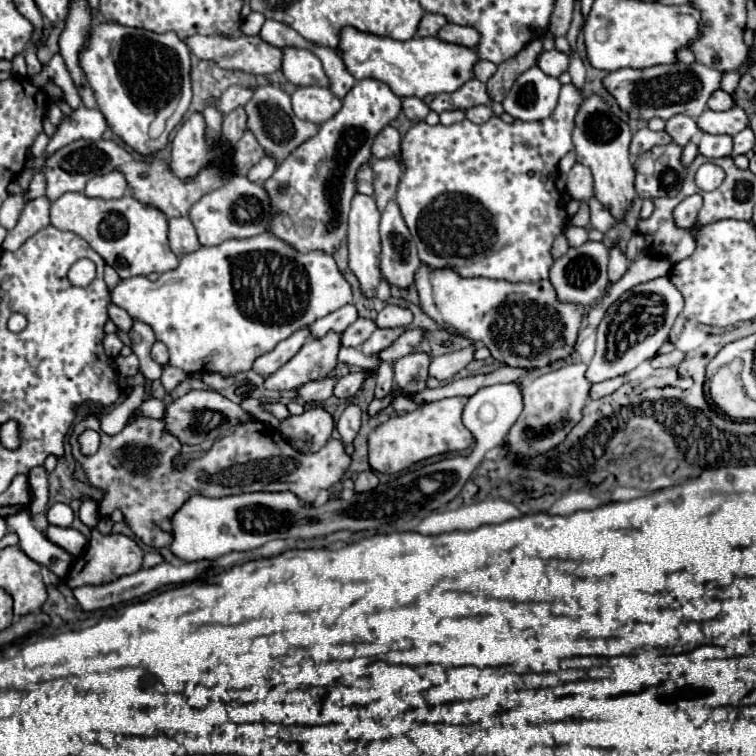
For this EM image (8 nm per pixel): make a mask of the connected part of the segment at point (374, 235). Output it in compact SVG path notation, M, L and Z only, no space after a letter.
M355 195L351 201L351 213L349 213L349 233L347 233L347 247L349 247L349 269L355 273L361 293L371 299L377 293L377 287L381 283L381 273L379 273L379 209L375 205L373 197L367 195Z

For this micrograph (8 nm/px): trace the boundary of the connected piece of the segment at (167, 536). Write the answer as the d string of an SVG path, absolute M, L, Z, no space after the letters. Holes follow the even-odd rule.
M89 415L75 423L71 449L73 457L83 465L91 485L105 491L105 499L99 503L99 513L105 517L119 507L133 533L145 545L155 549L173 543L171 531L165 531L161 525L171 521L171 517L193 495L227 497L253 491L291 491L303 503L313 503L321 489L329 489L343 477L351 461L337 439L329 439L317 453L303 455L295 451L277 429L261 421L241 423L231 435L217 439L205 457L189 461L183 469L173 469L171 459L181 447L175 437L163 433L161 419L137 419L131 425L125 425L121 433L107 437L99 427L97 415ZM87 429L99 431L101 435L99 451L89 457L79 449L79 435Z

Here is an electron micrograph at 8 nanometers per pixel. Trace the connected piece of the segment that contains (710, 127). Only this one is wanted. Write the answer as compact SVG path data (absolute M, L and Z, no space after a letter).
M731 107L729 111L721 111L721 113L705 109L701 117L697 119L697 125L705 133L723 133L723 135L733 137L739 131L749 127L749 117L745 115L741 107Z

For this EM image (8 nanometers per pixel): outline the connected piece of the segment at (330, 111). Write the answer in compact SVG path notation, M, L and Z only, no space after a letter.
M319 85L297 87L291 95L291 101L293 101L293 111L299 119L317 125L331 119L341 105L341 99L335 97L329 87L319 87Z

